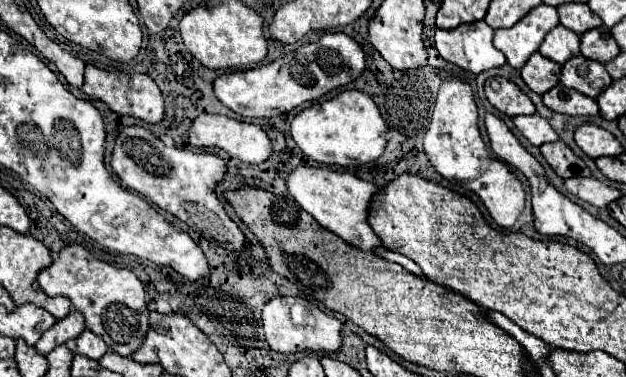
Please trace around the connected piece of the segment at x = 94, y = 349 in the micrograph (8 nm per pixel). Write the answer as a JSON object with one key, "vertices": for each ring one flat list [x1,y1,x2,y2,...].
{"vertices":[[85,329,77,339,71,339,71,341,67,341,65,343,73,353,77,353,77,355,85,355,85,357,89,357,89,359,101,359,107,351,109,351,109,347,105,345,105,341,101,339,101,337,97,337,95,333,91,333,89,329]]}

